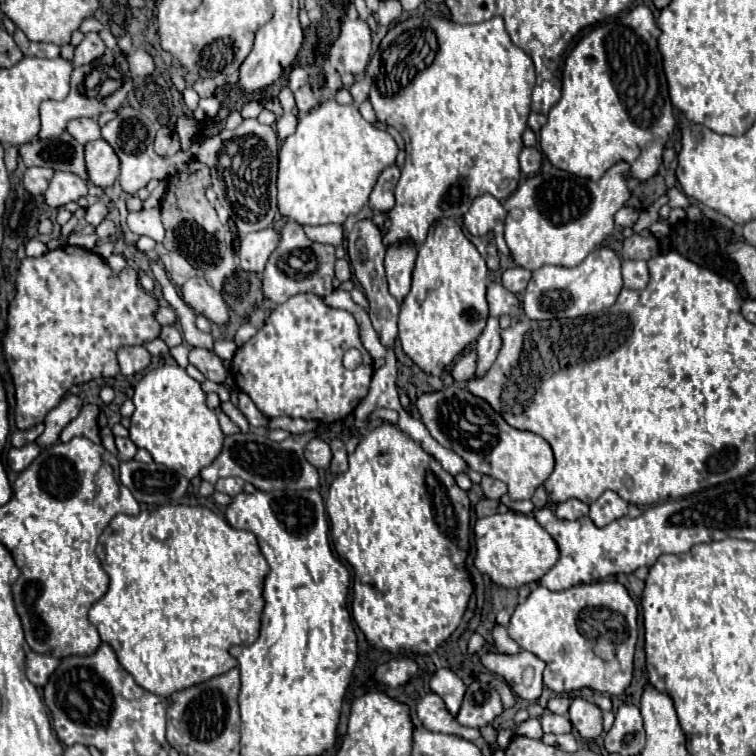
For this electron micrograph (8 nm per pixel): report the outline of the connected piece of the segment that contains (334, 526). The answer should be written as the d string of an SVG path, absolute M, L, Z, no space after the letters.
M382 423L376 429L372 429L358 443L356 451L348 457L348 463L350 463L348 471L338 475L330 485L328 499L326 499L326 513L328 513L328 521L330 521L330 537L332 537L334 549L354 569L352 617L358 623L358 627L362 629L362 633L366 635L366 639L378 649L384 649L390 653L400 653L400 651L430 653L456 631L456 627L462 621L462 615L466 613L468 601L474 593L472 575L466 569L466 557L468 557L468 549L470 549L470 499L468 499L468 493L456 485L454 477L450 473L446 473L442 469L442 465L430 453L426 453L422 449L422 445L418 441L414 441L410 435L406 435L396 425L390 425L390 423Z

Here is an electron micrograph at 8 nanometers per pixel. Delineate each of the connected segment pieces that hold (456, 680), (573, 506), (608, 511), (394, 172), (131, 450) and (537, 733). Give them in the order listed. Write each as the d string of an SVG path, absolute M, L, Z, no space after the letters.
M438 669L432 677L430 677L430 689L440 695L446 703L446 707L450 709L452 715L458 713L460 705L462 705L462 697L466 691L466 685L462 683L462 679L452 671L452 669Z
M568 499L568 501L564 501L564 503L560 503L560 505L556 507L556 515L562 517L562 519L574 521L574 519L578 519L578 517L588 515L588 505L582 503L582 501L578 501L578 499Z
M604 491L590 505L590 519L598 527L604 527L604 525L612 523L618 517L624 517L626 513L628 513L628 503L624 499L620 499L620 495L614 493L614 491Z
M396 165L382 171L382 175L378 177L378 183L370 195L368 205L372 211L386 213L394 207L394 187L398 183L398 177L400 177L400 169Z
M122 437L116 439L116 447L118 447L120 461L130 461L138 451L138 447L132 443L132 439L122 439Z
M526 719L524 723L520 723L520 725L518 725L516 733L518 733L518 735L524 735L524 737L540 739L540 737L542 737L542 727L540 727L540 719Z

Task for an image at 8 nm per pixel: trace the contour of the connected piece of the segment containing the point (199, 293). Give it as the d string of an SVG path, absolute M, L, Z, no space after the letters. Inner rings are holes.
M202 277L188 279L182 285L182 299L200 315L208 317L216 325L226 325L230 315L228 315L228 305L222 299L218 291L214 291Z

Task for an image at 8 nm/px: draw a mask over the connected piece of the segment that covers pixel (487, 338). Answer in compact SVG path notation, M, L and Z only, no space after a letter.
M488 317L486 327L482 329L478 341L474 343L474 349L478 351L478 369L476 373L482 375L486 373L486 369L490 369L490 365L494 363L498 351L500 351L500 325L498 325L498 317Z

